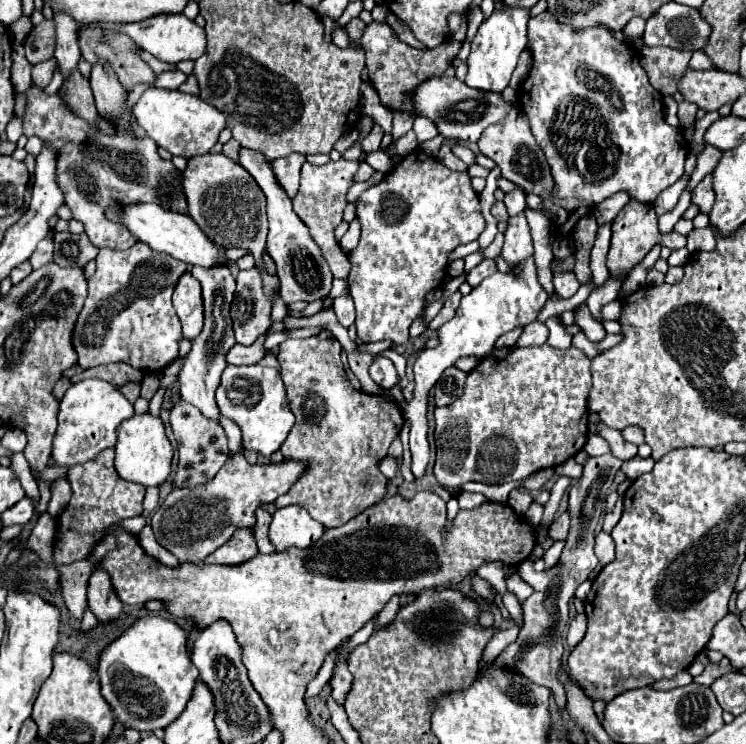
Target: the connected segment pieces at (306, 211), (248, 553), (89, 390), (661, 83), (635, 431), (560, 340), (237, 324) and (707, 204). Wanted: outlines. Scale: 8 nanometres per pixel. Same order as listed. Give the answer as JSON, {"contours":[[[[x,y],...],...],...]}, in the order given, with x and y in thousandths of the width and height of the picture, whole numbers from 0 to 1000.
{"contours":[[[[464,215],[440,218],[434,223],[418,223],[418,220],[410,218],[405,223],[402,255],[397,261],[397,288],[413,304],[418,323],[429,331],[432,344],[440,352],[448,374],[464,374],[466,366],[469,366],[469,349],[458,339],[458,333],[453,331],[448,309],[450,309],[453,301],[461,298],[458,290],[461,290],[461,280],[466,274],[464,261],[475,250],[475,234],[477,234],[477,228],[480,228],[480,218],[464,218]]],[[[316,712],[316,718],[308,723],[308,728],[303,728],[300,734],[295,734],[295,739],[284,742],[273,758],[290,758],[290,761],[319,761],[335,750],[340,750],[346,745],[343,728],[338,723],[335,712]]],[[[110,511],[97,516],[80,538],[78,578],[70,591],[72,626],[97,629],[126,618],[137,605],[153,602],[155,573],[180,556],[177,543],[161,530],[161,524],[139,511]]],[[[861,65],[863,94],[869,97],[874,116],[887,126],[906,126],[909,110],[922,94],[928,67],[903,67],[903,65]]],[[[842,573],[842,575],[834,578],[834,583],[836,583],[839,591],[845,591],[845,594],[853,597],[853,599],[863,597],[863,578],[861,578],[858,573]]],[[[748,425],[735,427],[735,430],[732,430],[732,438],[735,438],[735,444],[737,444],[735,462],[737,462],[740,468],[748,468],[748,470],[756,470],[756,468],[759,468],[759,470],[761,470],[761,468],[767,465],[767,452],[759,449],[759,444],[756,444],[756,438],[751,435]]],[[[359,339],[351,344],[351,360],[340,358],[335,363],[319,366],[316,395],[311,406],[311,433],[319,462],[332,465],[362,441],[362,417],[367,401],[354,392],[351,366],[370,371],[370,355]]],[[[954,234],[944,237],[944,242],[930,253],[928,272],[938,277],[938,285],[952,285],[954,282],[954,277],[960,272],[960,261],[954,255]]]]}

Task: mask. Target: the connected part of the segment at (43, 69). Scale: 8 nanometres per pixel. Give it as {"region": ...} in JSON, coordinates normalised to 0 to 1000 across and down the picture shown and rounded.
{"region":[[[59,81],[54,86],[46,86],[43,91],[43,108],[51,118],[62,118],[72,102],[72,94],[75,94],[75,81]]]}

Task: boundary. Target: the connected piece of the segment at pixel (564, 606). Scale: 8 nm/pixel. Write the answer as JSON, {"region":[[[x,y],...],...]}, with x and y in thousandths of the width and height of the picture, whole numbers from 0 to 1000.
{"region":[[[820,610],[788,616],[783,624],[780,642],[764,653],[764,718],[759,723],[759,734],[753,739],[753,747],[740,766],[716,772],[713,755],[700,755],[694,761],[700,777],[716,790],[716,798],[702,809],[702,844],[694,852],[694,860],[684,866],[665,890],[670,895],[686,895],[686,901],[694,901],[697,906],[705,906],[708,914],[735,922],[743,930],[743,941],[748,946],[748,954],[756,957],[759,935],[756,922],[745,914],[745,903],[753,890],[753,855],[761,841],[761,812],[769,804],[772,790],[788,777],[788,772],[802,761],[802,750],[796,745],[796,720],[799,720],[799,704],[807,694],[807,675],[812,672],[815,656],[823,648],[826,634],[831,632],[834,618],[823,616]]]}

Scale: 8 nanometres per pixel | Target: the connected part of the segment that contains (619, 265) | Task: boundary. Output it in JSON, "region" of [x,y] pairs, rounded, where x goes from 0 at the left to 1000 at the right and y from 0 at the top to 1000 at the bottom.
{"region":[[[845,269],[823,293],[820,298],[820,328],[818,328],[818,339],[815,339],[815,363],[818,368],[836,368],[845,360],[850,360],[871,336],[877,328],[887,328],[895,331],[898,336],[909,336],[917,333],[917,317],[898,312],[895,317],[887,317],[882,312],[882,288],[877,282],[874,274],[863,274],[855,269]]]}

